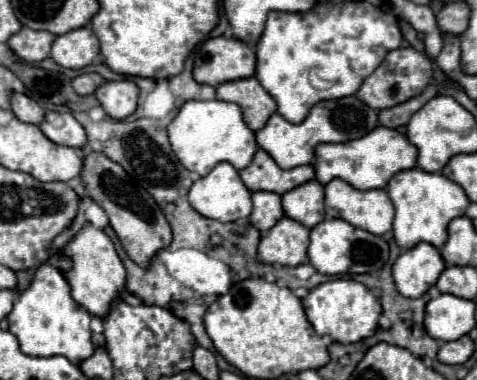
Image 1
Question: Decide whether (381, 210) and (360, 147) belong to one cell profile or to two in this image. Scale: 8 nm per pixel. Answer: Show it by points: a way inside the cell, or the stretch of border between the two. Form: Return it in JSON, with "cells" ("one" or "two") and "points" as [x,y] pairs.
{"cells":"two","points":[[324,185],[335,178],[340,178],[347,182],[347,184],[354,186],[357,190],[385,189]]}

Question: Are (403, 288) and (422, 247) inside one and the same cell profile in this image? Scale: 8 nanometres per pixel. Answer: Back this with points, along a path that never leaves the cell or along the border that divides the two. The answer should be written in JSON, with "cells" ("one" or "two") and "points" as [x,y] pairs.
{"cells":"one","points":[[401,284]]}

